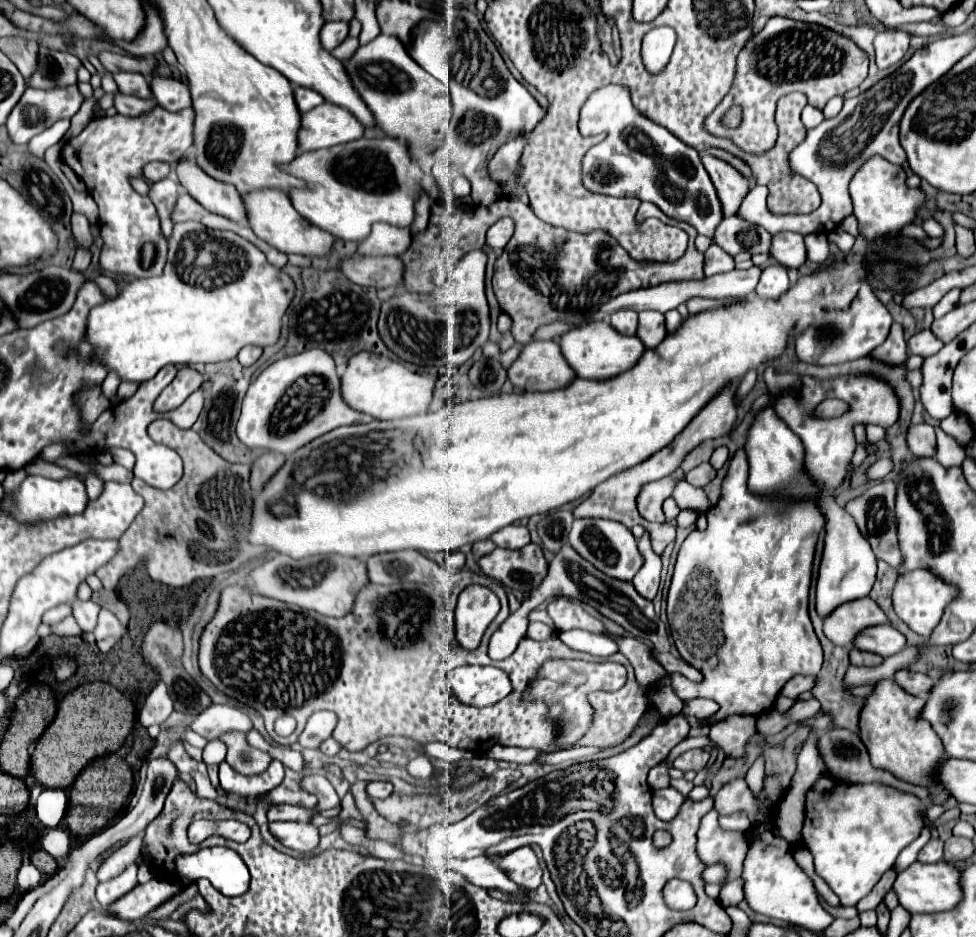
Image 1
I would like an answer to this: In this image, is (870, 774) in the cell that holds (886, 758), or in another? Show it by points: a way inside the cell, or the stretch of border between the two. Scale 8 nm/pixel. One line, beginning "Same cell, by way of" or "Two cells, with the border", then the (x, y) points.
Two cells, with the border (859, 732), (868, 750), (871, 764), (876, 769), (891, 772), (896, 779), (916, 784), (918, 787), (927, 788), (929, 802)

